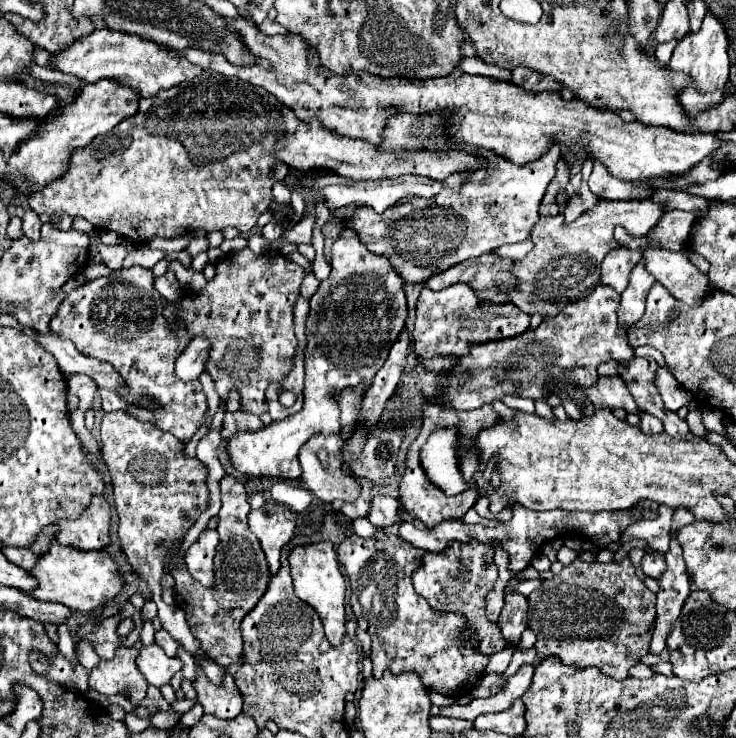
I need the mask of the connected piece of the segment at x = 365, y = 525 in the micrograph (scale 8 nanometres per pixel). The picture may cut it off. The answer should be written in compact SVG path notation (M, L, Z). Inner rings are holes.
M358 518L352 522L352 528L358 536L362 538L372 538L372 534L378 534L378 528L372 526L372 522L368 522L368 518Z

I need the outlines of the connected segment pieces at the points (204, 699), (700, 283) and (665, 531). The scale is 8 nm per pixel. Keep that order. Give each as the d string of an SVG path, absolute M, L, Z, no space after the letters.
M202 650L196 652L196 680L192 682L198 692L198 702L206 714L216 718L236 718L242 712L242 696L234 684L234 678L226 672L222 684L214 684L202 672L200 656L206 656Z
M618 226L618 230L614 230L614 238L616 238L616 242L622 244L624 248L640 250L640 252L642 252L642 258L644 258L646 270L648 270L662 286L666 286L676 298L680 298L682 302L696 304L702 296L706 296L706 294L712 290L712 286L710 286L710 282L708 282L708 276L702 274L696 266L690 264L690 260L688 260L688 250L682 248L682 250L678 250L678 252L672 252L672 250L664 250L664 248L660 248L660 246L652 246L646 236L640 236L640 238L630 236L630 234L626 232L626 228L622 228L622 226Z
M660 506L658 508L660 514L652 520L638 520L634 524L630 524L624 532L624 536L620 536L620 544L626 544L630 540L638 540L642 538L642 542L646 542L648 550L666 554L668 552L668 544L670 544L670 524L672 524L672 508L668 506Z

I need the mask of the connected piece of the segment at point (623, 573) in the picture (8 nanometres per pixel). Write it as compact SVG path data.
M628 558L620 564L574 560L528 596L528 628L538 636L538 660L558 656L570 666L596 666L616 680L628 678L628 670L650 652L654 620L656 594L636 576Z

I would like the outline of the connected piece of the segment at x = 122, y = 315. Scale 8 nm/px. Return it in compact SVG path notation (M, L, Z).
M142 266L122 268L108 278L96 278L96 280L84 284L82 288L76 288L74 292L70 292L64 298L64 302L58 306L58 312L52 316L50 332L60 338L72 340L82 354L98 358L102 362L110 362L120 372L120 376L126 380L126 384L130 386L130 396L126 398L128 402L136 404L136 400L134 400L136 394L154 396L158 400L158 404L162 406L162 410L156 412L156 426L164 432L174 434L182 442L186 442L204 424L204 412L206 412L208 404L206 404L206 396L202 392L200 382L180 382L174 376L174 360L184 350L184 346L188 346L190 336L184 330L178 330L176 334L170 332L170 328L162 316L164 304L166 304L166 300L154 288L154 278L148 268L142 268Z

